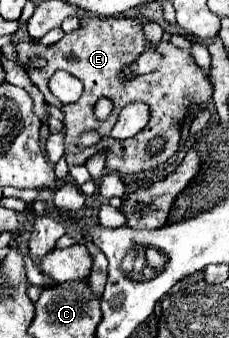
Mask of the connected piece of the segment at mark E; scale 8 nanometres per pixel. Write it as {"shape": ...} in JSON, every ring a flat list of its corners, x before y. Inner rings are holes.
{"shape":[[84,16,82,18,82,28,64,34,64,38,52,46,42,46,42,44,32,44,28,42,28,36,24,36,22,40,16,42,16,50,18,56,22,60,22,64,26,64,30,58,40,56,46,60,44,68,30,68,28,76,32,78,32,82,40,88,40,92,44,94,44,100,52,106,60,106,60,100,50,92,48,88,48,80,56,70,66,70,72,76,76,76,82,84,84,84,84,92,80,96,80,100,66,104,62,110,66,112,64,118,64,128,66,128,66,162,68,166,76,166,76,164,84,164,92,154,100,152,102,148,108,148,108,160,106,160,106,168,110,172,118,172,118,174,136,174,142,170,150,170,156,166,162,166,168,158,172,158,172,154,178,150,178,140,180,140,180,126,178,122,186,116,188,106,196,104,196,106,204,106,208,102,208,98,212,96,212,84,206,80,202,68,180,48,176,48,172,42,160,42,160,52,164,56,162,66,158,66,154,72,144,74,144,76,134,76,130,80,122,78,122,70,126,66,130,66,130,62,136,62,136,58,146,50,146,38,142,32,142,24,120,16,120,18,90,18],[98,98,110,98,114,102,114,110,110,114,110,118,106,122,98,122,94,118,94,104,98,102],[132,102,148,102,150,106,150,120,144,126,144,130,140,130,136,136,126,138,126,140,114,140,110,136,114,124,118,122,118,114,124,106,132,104],[84,132,98,132,102,136,102,140,98,144,92,146,92,150,84,150,78,146,78,140],[154,138,164,138,166,144,162,148,162,152,152,154,148,150,148,142]]}

